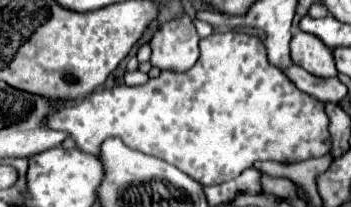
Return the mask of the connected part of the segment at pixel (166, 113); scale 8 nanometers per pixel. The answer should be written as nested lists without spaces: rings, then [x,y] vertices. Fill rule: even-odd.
[[[225,32],[225,34],[211,34],[207,38],[201,40],[201,56],[197,60],[197,64],[193,68],[189,68],[187,72],[159,72],[157,78],[149,78],[145,84],[141,86],[113,86],[113,88],[103,88],[103,90],[95,90],[91,96],[85,96],[81,100],[81,104],[73,104],[73,106],[63,106],[55,112],[47,114],[45,120],[47,128],[51,130],[59,130],[69,134],[69,138],[75,140],[77,148],[83,150],[85,154],[91,154],[95,158],[101,156],[101,144],[103,140],[111,138],[111,136],[119,136],[131,150],[139,150],[143,154],[151,154],[157,156],[173,166],[177,166],[181,172],[185,172],[187,176],[191,176],[193,180],[197,180],[203,186],[213,186],[213,184],[223,184],[229,180],[233,180],[235,176],[239,176],[243,170],[251,168],[253,162],[257,160],[275,160],[279,164],[295,164],[301,160],[309,160],[309,158],[317,158],[317,156],[325,156],[331,150],[331,138],[329,138],[329,118],[325,114],[325,102],[315,100],[313,96],[307,96],[303,92],[299,92],[289,80],[287,76],[283,76],[283,72],[275,66],[269,64],[267,60],[267,52],[263,48],[263,44],[259,40],[255,40],[253,36],[247,34],[235,34],[235,32]]]

